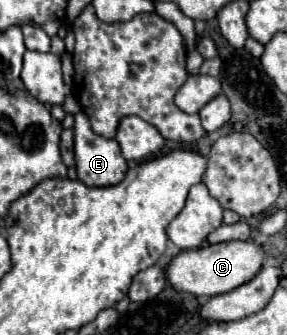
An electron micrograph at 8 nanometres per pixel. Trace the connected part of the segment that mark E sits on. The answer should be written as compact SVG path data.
M83 112L75 114L75 168L77 168L77 178L87 184L87 186L111 186L123 180L127 172L127 160L121 156L117 140L103 138L95 134L89 126L89 120Z

